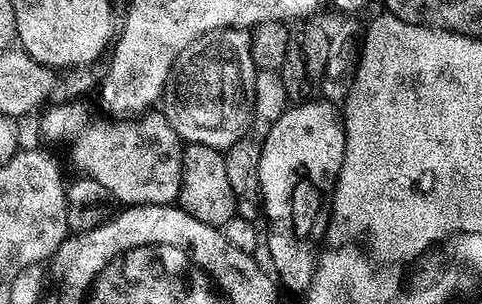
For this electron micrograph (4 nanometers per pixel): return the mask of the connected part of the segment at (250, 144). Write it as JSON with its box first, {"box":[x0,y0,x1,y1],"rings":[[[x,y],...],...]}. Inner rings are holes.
{"box":[224,69,291,222],"rings":[[[258,69],[257,78],[253,84],[253,123],[252,128],[257,129],[257,137],[246,135],[240,137],[230,149],[224,150],[227,163],[227,179],[231,182],[231,191],[235,191],[237,200],[237,216],[256,222],[262,216],[261,184],[259,183],[259,159],[261,148],[265,142],[267,131],[289,108],[291,102],[287,95],[287,87],[283,87],[280,72],[275,69]]]}

